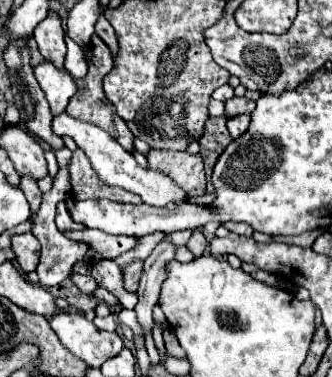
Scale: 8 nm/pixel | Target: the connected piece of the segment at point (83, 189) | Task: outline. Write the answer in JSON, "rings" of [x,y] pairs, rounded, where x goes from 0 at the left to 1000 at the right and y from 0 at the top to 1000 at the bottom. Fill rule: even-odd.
{"rings":[[[241,393],[220,403],[208,459],[214,459],[220,523],[316,523],[358,538],[425,538],[425,523],[395,507],[310,491],[298,469],[286,469],[268,422]]]}

